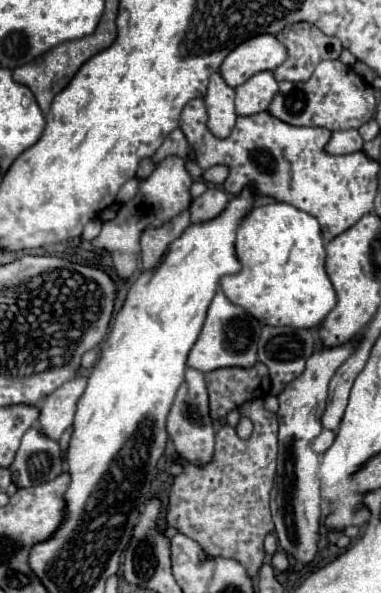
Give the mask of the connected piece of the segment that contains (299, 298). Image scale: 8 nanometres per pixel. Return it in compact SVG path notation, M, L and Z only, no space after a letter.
M279 201L251 209L239 223L235 253L241 271L221 277L219 289L261 325L309 329L317 327L335 307L335 289L325 273L325 245L319 223L309 213Z

